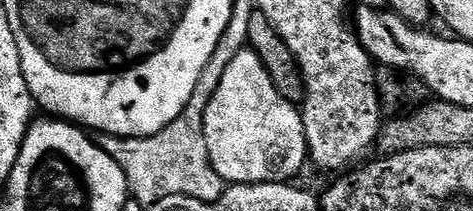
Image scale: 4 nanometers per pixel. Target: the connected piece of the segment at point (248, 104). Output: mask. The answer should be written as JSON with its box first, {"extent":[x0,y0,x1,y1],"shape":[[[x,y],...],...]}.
{"extent":[205,49,307,185],"shape":[[[248,49],[235,53],[231,65],[227,65],[223,73],[223,81],[219,81],[219,89],[215,89],[215,97],[211,97],[211,105],[207,105],[205,136],[211,165],[229,185],[293,181],[307,167],[305,130],[300,110],[277,92],[267,69],[263,69],[263,61],[259,61],[257,54]]]}

